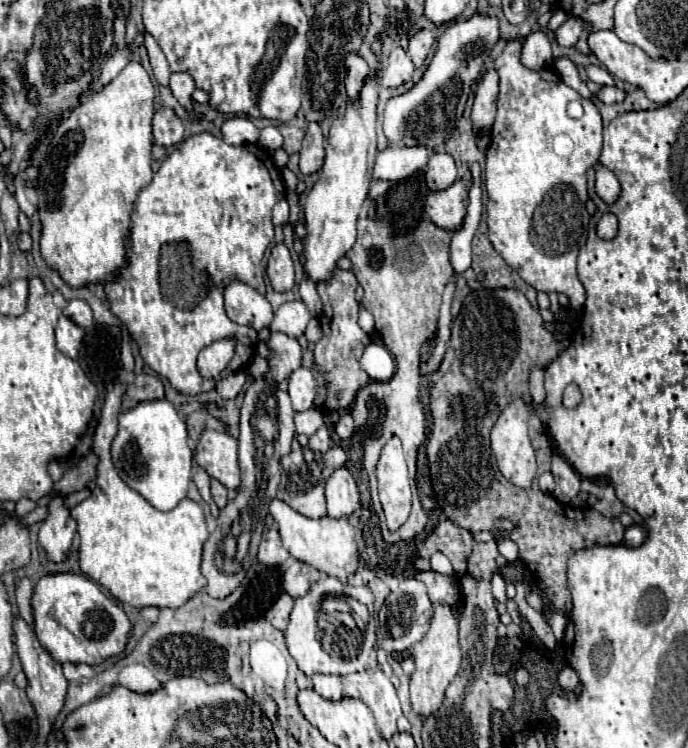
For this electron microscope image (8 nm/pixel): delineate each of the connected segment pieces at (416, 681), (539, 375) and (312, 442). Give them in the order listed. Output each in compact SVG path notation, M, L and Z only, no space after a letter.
M433 604L433 608L435 616L431 620L427 634L411 650L415 662L415 672L411 676L411 706L421 716L429 716L441 706L445 688L457 676L461 666L461 648L457 642L457 618L453 616L453 608L447 604L445 606Z
M533 368L531 374L529 374L529 392L531 392L531 398L541 404L545 400L545 390L543 390L543 372L545 368Z
M321 426L311 438L309 438L309 448L313 450L313 452L325 452L325 450L329 450L331 448L331 436L329 436L329 432L327 432L327 428L325 426Z

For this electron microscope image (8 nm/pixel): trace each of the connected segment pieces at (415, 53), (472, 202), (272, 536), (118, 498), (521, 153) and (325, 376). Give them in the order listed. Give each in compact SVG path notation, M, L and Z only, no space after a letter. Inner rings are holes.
M421 30L415 36L411 36L411 40L409 40L409 56L411 56L415 66L425 64L425 58L427 58L433 42L435 42L435 34L431 30Z
M479 164L471 166L471 174L473 174L475 184L469 194L467 216L465 216L461 230L457 230L453 234L453 242L451 242L453 274L463 274L471 266L471 238L481 220L481 168L479 168Z
M271 526L261 544L259 544L259 554L257 554L257 560L261 564L267 564L267 566L281 566L283 562L287 562L291 558L291 554L283 548L281 544L281 536L279 536L279 530L275 526Z
M117 382L105 396L101 420L93 436L93 446L101 458L97 486L87 500L71 510L79 532L79 566L85 576L99 582L123 604L139 610L149 606L179 608L205 588L205 576L199 566L209 530L203 508L191 498L181 500L171 512L161 512L117 476L109 446L117 432L117 416L125 388L127 384Z
M513 40L507 42L505 50L501 52L501 56L495 60L497 62L497 72L501 76L499 80L499 100L497 100L497 116L495 116L495 124L491 128L491 144L487 150L487 164L485 164L485 188L487 188L487 226L489 226L489 240L495 246L495 250L507 260L507 264L517 270L517 274L529 282L535 290L543 290L543 292L563 292L569 298L569 308L571 310L581 310L585 304L585 290L583 284L577 278L577 270L575 270L575 262L577 262L577 254L579 248L585 244L587 240L587 224L589 224L589 212L585 208L587 202L587 168L593 166L601 154L603 148L603 126L601 126L601 116L595 108L595 104L591 100L581 98L573 88L569 88L561 76L551 68L541 68L541 70L527 70L525 66L521 66L519 62L519 52L521 52L521 42ZM571 100L579 100L583 106L583 116L581 118L571 118L567 114L567 104Z
M337 270L333 276L333 282L329 286L317 286L317 292L323 300L323 316L321 316L321 328L323 328L323 338L315 344L315 362L319 366L319 378L317 382L327 382L327 410L347 410L353 400L357 390L361 390L367 382L369 376L361 370L361 354L365 346L371 342L369 334L365 334L359 324L359 302L355 298L355 288L357 288L357 278L353 272ZM329 312L331 312L331 322L329 322Z

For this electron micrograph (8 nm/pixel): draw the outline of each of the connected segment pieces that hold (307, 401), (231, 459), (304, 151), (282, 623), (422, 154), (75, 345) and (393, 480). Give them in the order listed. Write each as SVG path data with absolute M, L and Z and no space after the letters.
M297 368L289 376L289 396L291 396L295 412L303 412L313 406L315 386L317 386L317 382L309 368Z
M203 430L195 450L195 462L225 488L239 486L237 442L223 430Z
M315 122L309 124L299 156L301 156L299 170L303 176L309 176L309 174L321 170L323 158L325 158L325 148L323 148L323 134L321 134L319 124L315 124Z
M281 594L279 600L273 604L271 608L271 616L273 616L273 626L277 630L285 630L287 622L289 622L289 614L293 610L293 598L289 594Z
M389 146L377 154L373 176L381 180L403 180L425 168L435 152L439 152L439 148Z
M65 314L59 316L55 336L57 336L57 348L63 354L67 354L69 358L77 358L77 352L82 347L84 334L85 330L81 326L77 326L71 318L67 318Z
M391 438L377 464L379 500L385 510L389 530L397 530L409 516L411 510L411 488L407 476L407 464L403 458L399 438Z

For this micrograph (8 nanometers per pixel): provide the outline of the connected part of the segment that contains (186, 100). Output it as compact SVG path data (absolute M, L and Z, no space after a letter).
M175 72L171 74L171 82L169 82L169 88L173 92L173 96L185 106L185 108L191 108L191 94L195 90L195 82L191 78L191 74L187 72Z

